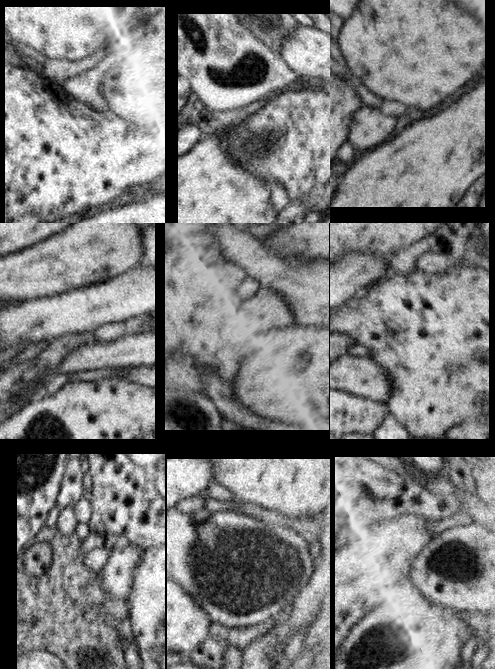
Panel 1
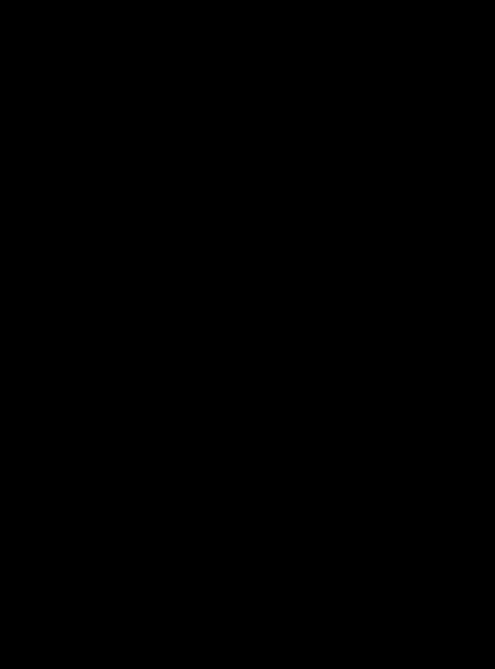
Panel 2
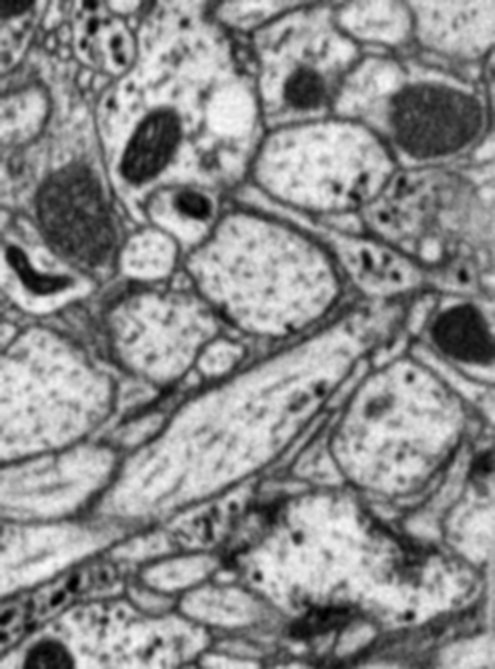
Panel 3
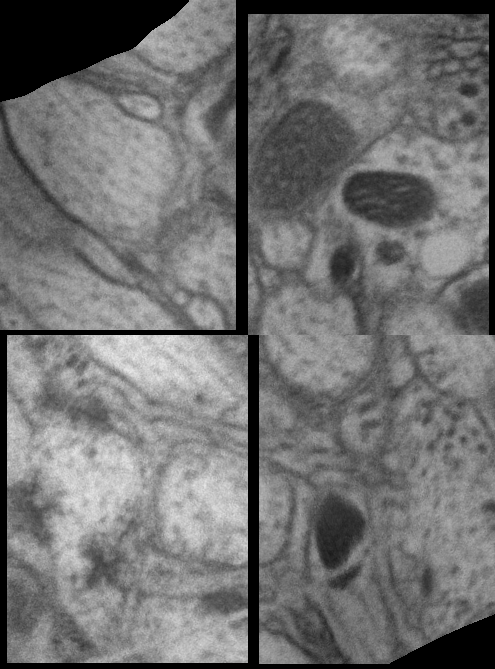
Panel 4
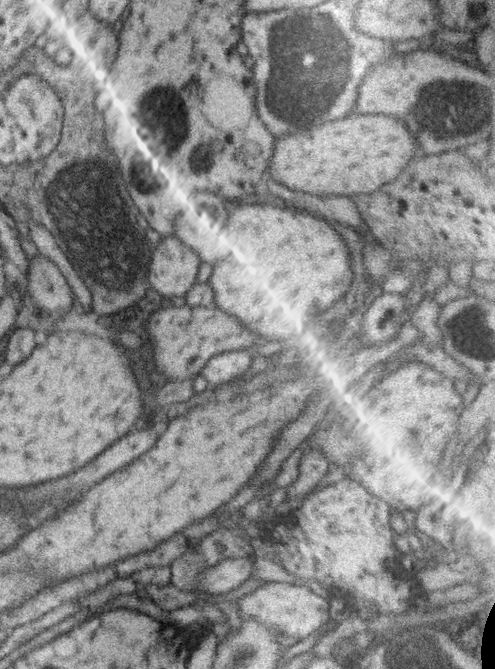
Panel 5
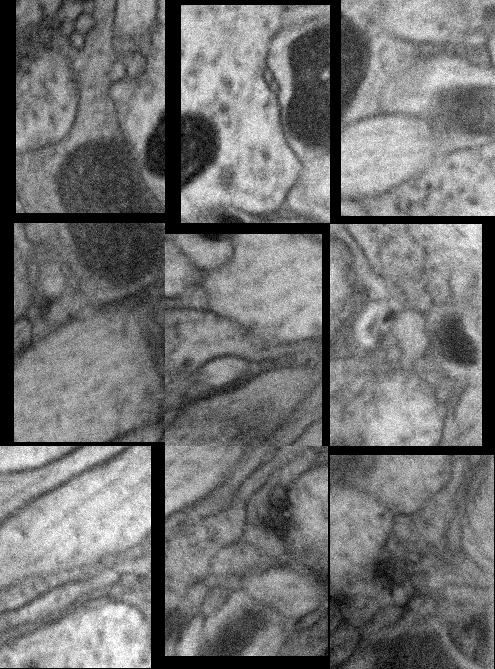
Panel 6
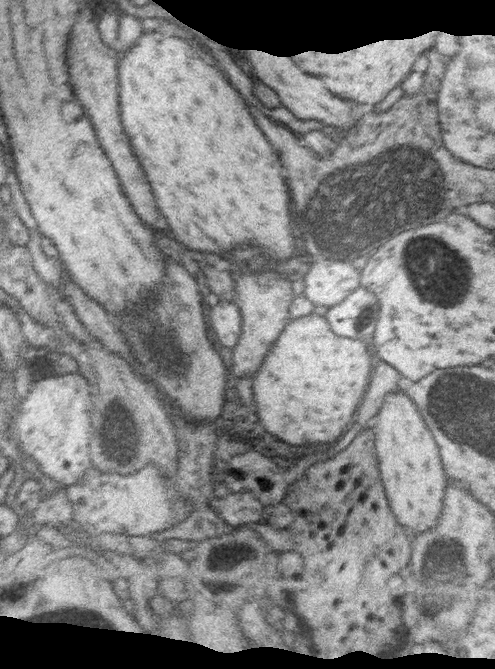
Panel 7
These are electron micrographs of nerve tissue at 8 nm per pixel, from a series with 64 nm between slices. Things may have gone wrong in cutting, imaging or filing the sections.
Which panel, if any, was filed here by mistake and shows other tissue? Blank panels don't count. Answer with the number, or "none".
none

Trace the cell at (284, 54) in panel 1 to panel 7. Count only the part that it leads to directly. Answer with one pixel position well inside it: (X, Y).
(328, 283)

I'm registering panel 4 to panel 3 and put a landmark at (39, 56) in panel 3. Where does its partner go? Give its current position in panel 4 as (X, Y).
(418, 51)

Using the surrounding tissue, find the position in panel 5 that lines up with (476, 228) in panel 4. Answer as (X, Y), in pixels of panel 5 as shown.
(212, 61)

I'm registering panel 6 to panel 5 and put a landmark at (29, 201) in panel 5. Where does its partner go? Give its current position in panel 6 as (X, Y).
(38, 184)

